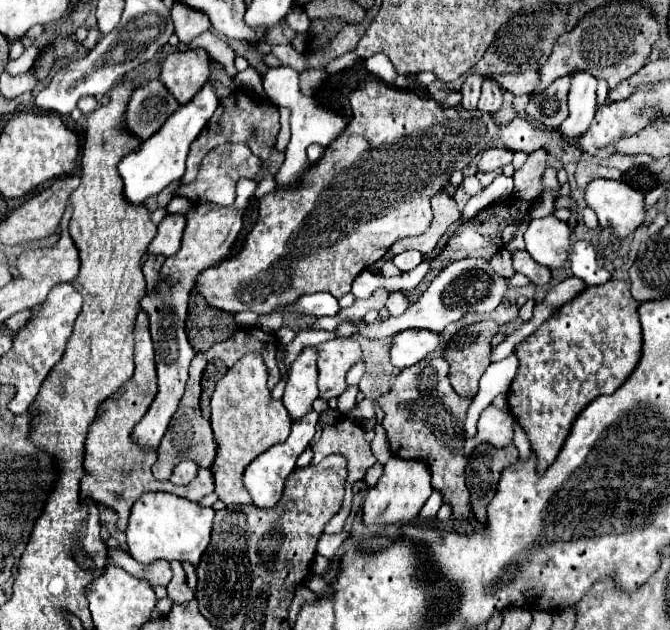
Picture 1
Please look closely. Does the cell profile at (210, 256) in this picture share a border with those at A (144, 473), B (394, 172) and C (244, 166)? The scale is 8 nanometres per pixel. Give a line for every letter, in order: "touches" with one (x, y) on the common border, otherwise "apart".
A: touches (157, 384)
B: touches (207, 268)
C: touches (234, 196)

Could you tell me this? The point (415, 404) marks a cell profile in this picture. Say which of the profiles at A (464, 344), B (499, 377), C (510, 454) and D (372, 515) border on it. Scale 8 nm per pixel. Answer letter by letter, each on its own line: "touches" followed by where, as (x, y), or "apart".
A: touches (451, 383)
B: touches (466, 418)
C: touches (469, 491)
D: touches (418, 461)

